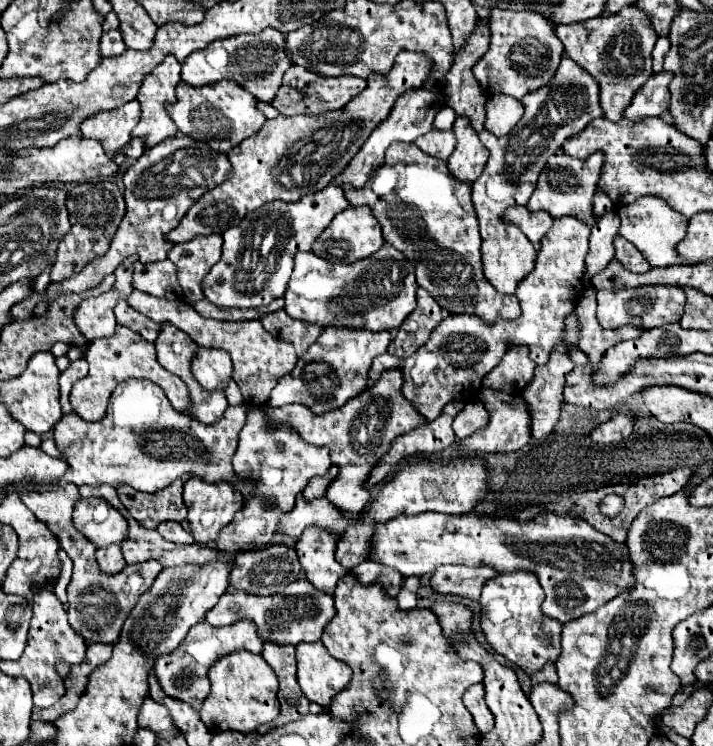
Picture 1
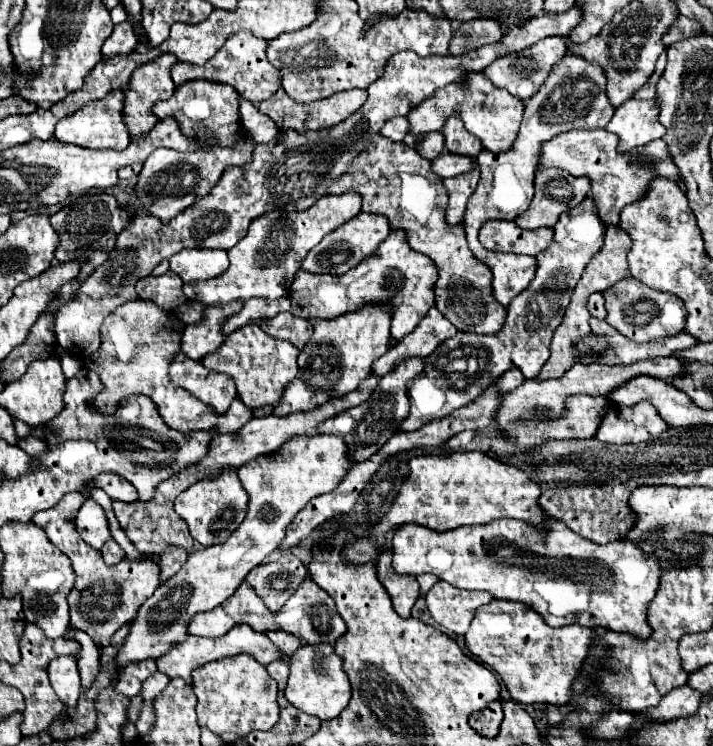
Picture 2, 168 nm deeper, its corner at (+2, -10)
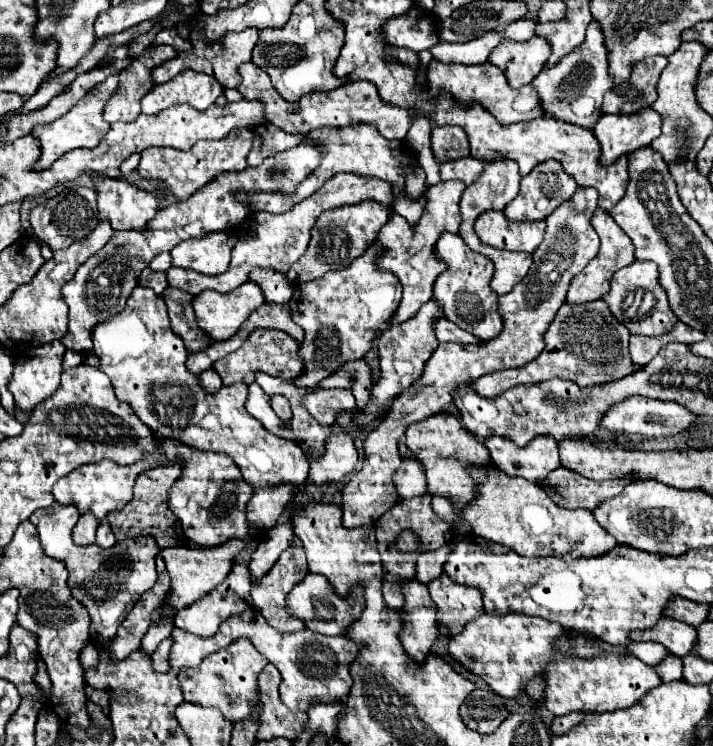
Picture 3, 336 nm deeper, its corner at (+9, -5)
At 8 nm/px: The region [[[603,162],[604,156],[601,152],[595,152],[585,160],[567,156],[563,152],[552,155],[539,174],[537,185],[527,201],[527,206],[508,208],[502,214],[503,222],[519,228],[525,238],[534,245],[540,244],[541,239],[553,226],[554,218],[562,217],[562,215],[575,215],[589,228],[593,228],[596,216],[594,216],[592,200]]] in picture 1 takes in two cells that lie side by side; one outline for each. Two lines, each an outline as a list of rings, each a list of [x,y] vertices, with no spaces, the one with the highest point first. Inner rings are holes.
[[[563,152],[552,155],[539,174],[535,190],[527,201],[527,209],[531,212],[547,212],[553,218],[575,215],[578,219],[582,219],[589,228],[593,228],[596,216],[594,216],[592,200],[603,162],[604,156],[601,152],[595,152],[585,160],[567,156]]]
[[[512,206],[502,214],[503,222],[519,228],[528,241],[539,245],[541,239],[553,226],[554,218],[543,211],[531,212],[527,206]]]

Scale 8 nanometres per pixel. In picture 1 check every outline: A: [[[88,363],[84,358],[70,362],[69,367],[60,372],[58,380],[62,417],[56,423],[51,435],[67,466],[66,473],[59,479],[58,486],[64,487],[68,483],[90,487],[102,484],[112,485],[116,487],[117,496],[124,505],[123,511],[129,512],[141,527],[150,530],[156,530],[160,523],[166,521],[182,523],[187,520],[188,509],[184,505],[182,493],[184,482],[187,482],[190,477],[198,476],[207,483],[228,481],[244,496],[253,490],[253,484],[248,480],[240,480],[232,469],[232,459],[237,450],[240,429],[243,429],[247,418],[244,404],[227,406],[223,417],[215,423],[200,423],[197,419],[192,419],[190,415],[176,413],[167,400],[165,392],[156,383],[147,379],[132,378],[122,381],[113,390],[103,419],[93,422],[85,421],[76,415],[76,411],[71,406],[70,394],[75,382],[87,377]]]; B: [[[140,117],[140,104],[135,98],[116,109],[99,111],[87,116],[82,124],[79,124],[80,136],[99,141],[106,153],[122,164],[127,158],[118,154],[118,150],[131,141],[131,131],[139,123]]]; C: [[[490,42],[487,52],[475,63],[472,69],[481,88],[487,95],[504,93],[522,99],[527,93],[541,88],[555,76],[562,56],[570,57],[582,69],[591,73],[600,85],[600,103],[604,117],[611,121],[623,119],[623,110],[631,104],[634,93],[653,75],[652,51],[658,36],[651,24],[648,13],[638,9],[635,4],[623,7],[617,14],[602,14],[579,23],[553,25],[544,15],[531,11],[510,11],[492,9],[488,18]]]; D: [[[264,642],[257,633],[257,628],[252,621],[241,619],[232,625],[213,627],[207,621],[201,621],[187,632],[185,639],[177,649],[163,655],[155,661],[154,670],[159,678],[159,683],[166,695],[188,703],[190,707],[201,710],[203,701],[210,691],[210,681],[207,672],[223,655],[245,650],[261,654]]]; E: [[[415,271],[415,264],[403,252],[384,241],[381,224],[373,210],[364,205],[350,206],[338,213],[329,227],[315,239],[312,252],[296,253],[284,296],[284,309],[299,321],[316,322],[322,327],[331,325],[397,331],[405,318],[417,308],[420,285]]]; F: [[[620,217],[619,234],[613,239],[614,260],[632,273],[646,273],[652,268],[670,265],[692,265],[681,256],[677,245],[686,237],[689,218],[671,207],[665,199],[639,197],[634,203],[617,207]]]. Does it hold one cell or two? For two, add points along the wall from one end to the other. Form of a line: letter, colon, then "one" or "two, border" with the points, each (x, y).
A: two, border (190, 476), (187, 473), (182, 474), (155, 492), (142, 492), (125, 484), (116, 487)
B: one
C: two, border (556, 26), (554, 31), (556, 37), (562, 43), (564, 55)
D: one
E: two, border (385, 243), (369, 256), (350, 263), (330, 262), (325, 258), (320, 258), (312, 251)
F: two, border (619, 235), (635, 247), (651, 268)

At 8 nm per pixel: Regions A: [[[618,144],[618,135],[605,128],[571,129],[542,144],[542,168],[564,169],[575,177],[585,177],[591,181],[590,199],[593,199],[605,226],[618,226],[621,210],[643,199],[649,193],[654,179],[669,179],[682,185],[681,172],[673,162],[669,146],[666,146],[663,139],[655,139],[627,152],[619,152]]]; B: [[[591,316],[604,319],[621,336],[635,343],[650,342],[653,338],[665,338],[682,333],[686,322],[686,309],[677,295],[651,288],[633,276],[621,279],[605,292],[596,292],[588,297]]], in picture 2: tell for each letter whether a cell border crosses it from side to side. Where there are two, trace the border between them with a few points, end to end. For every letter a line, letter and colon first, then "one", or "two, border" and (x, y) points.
A: one
B: two, border (602, 292), (605, 310), (604, 320)

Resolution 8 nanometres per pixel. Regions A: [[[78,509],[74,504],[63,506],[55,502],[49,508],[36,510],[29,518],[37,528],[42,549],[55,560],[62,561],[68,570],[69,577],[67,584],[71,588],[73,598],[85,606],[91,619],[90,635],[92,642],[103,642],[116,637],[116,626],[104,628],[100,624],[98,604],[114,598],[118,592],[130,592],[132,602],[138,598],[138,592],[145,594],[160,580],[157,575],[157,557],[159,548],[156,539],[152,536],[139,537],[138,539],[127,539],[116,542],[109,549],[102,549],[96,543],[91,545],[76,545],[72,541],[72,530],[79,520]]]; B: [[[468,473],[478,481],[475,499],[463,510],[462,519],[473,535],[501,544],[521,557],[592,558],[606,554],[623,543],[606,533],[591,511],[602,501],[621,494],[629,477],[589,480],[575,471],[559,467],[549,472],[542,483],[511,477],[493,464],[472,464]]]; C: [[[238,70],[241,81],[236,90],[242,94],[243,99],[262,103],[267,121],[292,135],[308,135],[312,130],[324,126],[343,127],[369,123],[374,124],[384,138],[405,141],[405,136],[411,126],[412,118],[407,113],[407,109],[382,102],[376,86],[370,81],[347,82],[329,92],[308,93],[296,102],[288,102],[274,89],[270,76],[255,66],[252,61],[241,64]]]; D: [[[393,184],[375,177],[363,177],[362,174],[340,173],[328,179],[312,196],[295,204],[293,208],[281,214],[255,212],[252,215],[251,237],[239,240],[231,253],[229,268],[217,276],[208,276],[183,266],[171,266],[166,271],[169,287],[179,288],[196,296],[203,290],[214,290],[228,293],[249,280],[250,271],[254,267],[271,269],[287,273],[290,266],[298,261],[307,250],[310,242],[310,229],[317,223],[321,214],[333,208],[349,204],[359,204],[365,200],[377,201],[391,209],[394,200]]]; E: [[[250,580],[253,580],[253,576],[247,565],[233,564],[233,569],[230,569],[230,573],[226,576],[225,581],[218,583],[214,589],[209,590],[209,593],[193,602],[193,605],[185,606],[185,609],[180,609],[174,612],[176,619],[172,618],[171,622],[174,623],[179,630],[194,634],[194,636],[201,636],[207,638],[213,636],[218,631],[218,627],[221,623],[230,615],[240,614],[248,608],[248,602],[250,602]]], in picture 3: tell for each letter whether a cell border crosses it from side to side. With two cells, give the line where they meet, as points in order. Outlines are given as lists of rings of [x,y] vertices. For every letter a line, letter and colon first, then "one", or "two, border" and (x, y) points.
A: one
B: two, border (540, 484), (545, 493), (557, 505), (566, 508), (585, 508), (590, 511)
C: one
D: one
E: one

